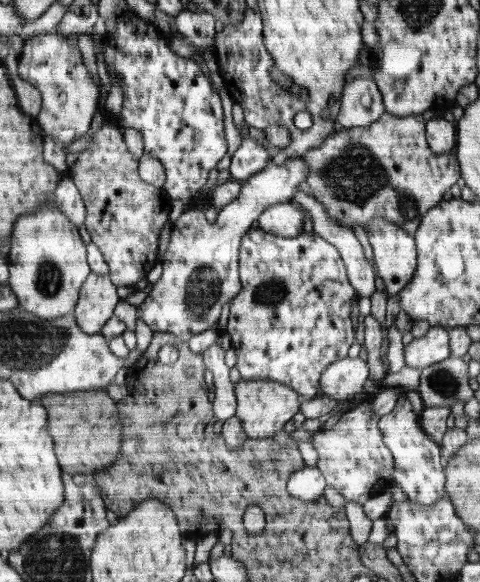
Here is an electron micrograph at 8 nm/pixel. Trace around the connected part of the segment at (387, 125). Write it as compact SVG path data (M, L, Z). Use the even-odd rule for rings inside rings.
M386 111L370 126L338 127L322 145L312 147L302 158L308 166L306 184L314 192L311 196L326 208L330 218L350 230L352 226L366 228L370 220L382 218L413 236L424 213L442 202L444 194L461 177L454 151L436 154L426 143L426 121L422 114L399 117Z

